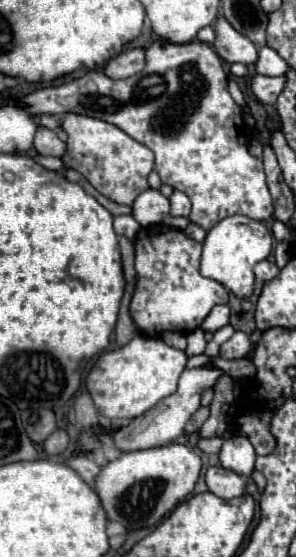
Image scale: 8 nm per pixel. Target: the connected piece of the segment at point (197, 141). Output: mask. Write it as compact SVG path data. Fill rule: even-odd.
M155 40L145 50L145 68L125 80L111 80L101 70L89 72L69 84L47 86L31 94L19 96L17 102L33 114L65 114L75 112L91 118L105 120L127 132L137 142L155 152L155 172L165 184L185 192L191 198L193 210L189 220L211 230L223 218L233 214L245 214L253 220L269 220L273 214L273 200L265 184L265 172L259 158L251 156L245 140L243 110L233 102L227 90L227 74L221 58L205 42L173 44L167 40Z

